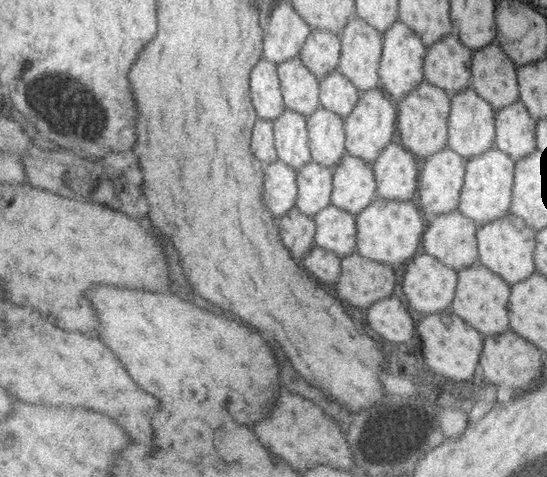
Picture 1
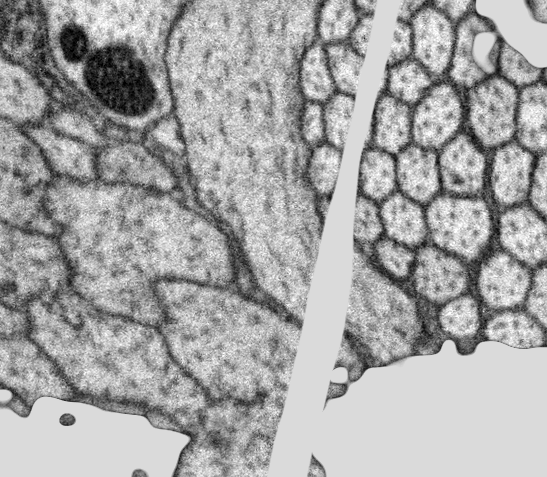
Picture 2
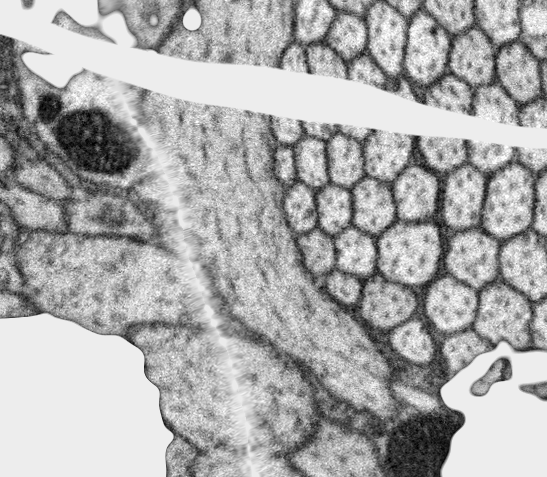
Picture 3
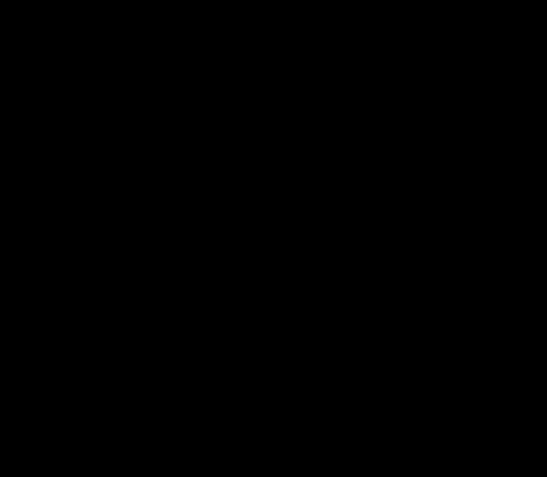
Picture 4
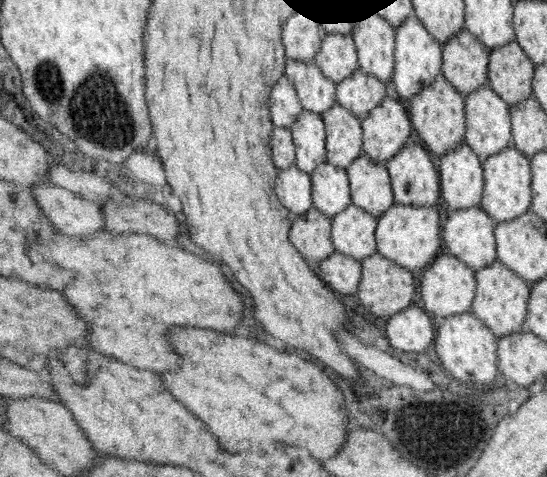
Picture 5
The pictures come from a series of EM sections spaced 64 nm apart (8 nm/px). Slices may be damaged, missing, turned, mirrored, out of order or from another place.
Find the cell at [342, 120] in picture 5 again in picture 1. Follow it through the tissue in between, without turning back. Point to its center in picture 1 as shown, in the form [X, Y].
[327, 133]

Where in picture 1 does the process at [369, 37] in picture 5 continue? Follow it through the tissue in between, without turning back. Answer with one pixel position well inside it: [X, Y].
[361, 45]

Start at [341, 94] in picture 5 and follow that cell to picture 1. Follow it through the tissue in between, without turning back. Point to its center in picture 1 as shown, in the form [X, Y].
[339, 95]

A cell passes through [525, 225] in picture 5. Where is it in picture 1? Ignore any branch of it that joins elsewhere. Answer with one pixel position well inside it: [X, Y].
[507, 246]

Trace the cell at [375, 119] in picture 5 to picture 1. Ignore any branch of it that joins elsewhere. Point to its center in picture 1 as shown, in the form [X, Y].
[372, 126]

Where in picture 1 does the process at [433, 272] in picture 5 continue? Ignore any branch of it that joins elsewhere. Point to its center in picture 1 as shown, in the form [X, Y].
[429, 287]

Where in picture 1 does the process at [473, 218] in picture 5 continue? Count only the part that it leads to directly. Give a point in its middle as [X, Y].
[452, 237]

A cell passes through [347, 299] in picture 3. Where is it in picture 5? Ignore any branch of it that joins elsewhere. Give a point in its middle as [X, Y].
[345, 274]

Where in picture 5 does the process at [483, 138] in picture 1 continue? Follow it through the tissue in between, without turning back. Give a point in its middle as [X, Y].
[490, 131]

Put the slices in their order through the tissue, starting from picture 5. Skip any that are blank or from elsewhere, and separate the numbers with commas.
5, 2, 3, 1

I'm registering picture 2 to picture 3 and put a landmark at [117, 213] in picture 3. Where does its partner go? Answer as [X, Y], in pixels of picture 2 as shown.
[134, 158]

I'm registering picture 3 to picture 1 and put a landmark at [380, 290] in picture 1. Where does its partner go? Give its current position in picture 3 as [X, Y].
[404, 315]

